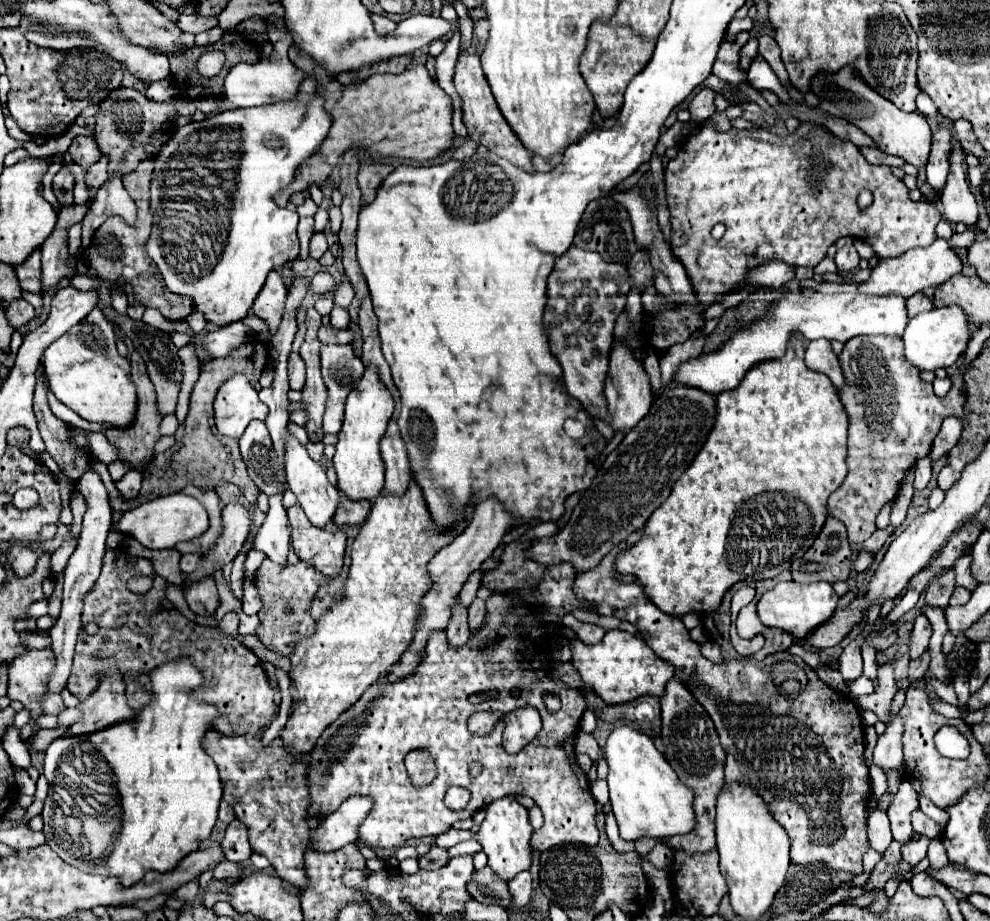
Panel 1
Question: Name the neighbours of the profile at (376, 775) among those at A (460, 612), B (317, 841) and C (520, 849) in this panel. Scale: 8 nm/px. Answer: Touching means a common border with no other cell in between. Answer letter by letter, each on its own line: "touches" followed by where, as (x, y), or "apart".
A: touches (451, 643)
B: touches (347, 799)
C: touches (500, 798)

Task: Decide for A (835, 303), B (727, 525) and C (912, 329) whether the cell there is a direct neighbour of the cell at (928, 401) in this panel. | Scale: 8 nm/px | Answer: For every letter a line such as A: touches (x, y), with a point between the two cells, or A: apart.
A: touches (873, 334)
B: touches (845, 455)
C: touches (906, 359)

